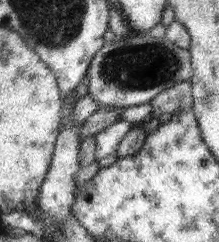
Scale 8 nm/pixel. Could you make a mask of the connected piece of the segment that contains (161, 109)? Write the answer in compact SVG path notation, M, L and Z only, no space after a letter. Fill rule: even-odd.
M184 80L172 88L162 91L160 95L152 99L152 116L161 114L178 114L190 111L193 108L193 84L190 80Z

